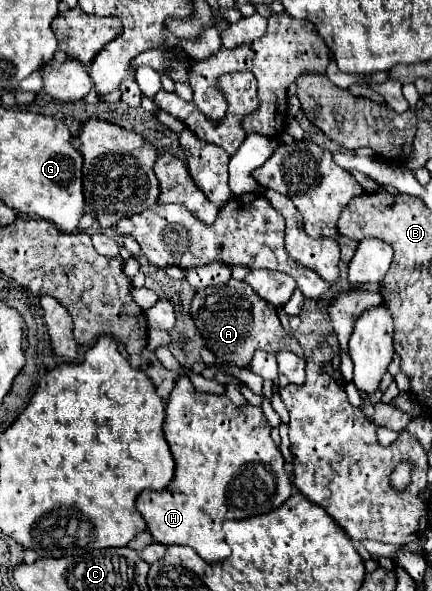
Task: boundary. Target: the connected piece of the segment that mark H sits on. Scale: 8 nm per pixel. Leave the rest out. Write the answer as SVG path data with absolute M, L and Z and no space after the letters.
M180 376L166 404L164 436L176 462L176 472L166 492L144 490L136 498L136 510L146 520L148 532L158 544L190 546L206 562L222 562L230 556L230 546L224 542L222 522L266 514L284 504L292 494L290 478L284 470L284 458L270 438L270 424L258 406L236 408L228 396L198 392L188 376Z

